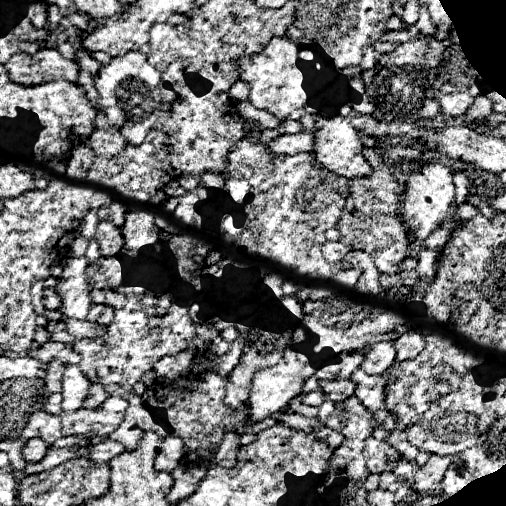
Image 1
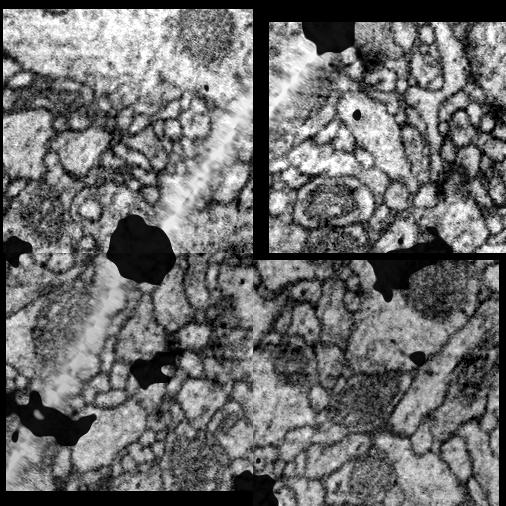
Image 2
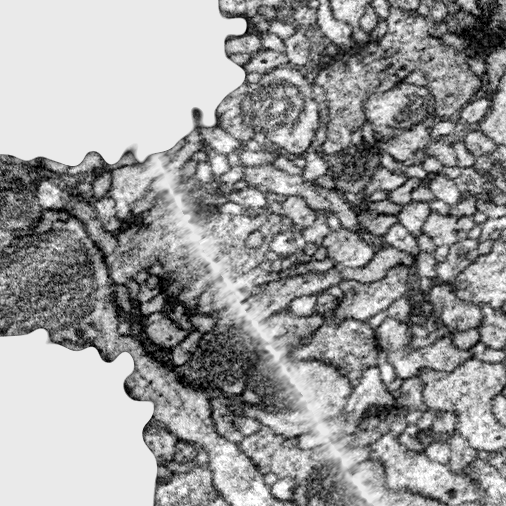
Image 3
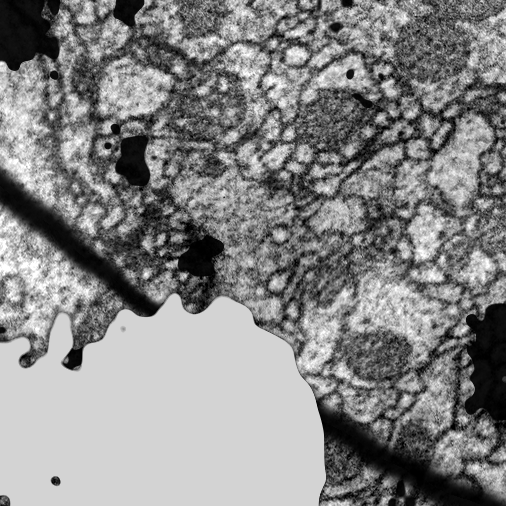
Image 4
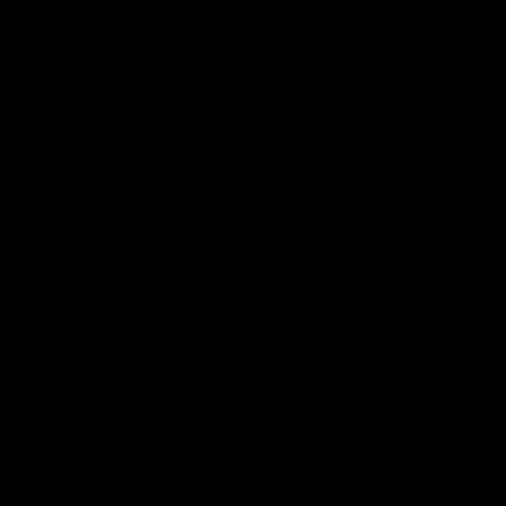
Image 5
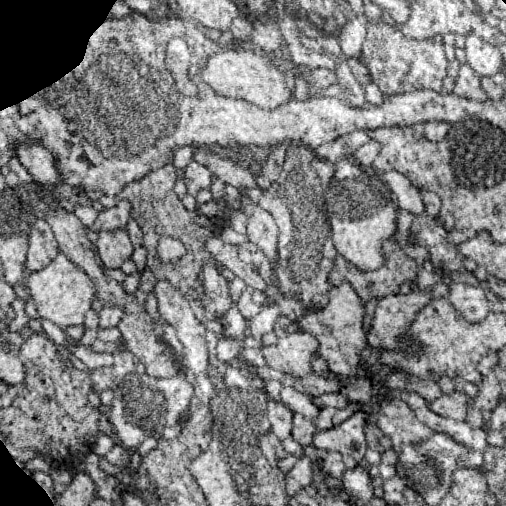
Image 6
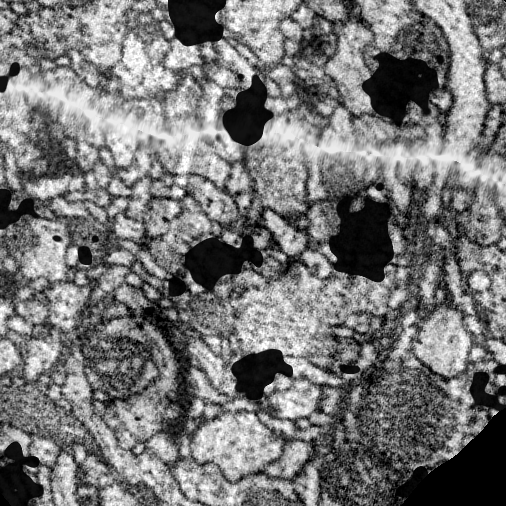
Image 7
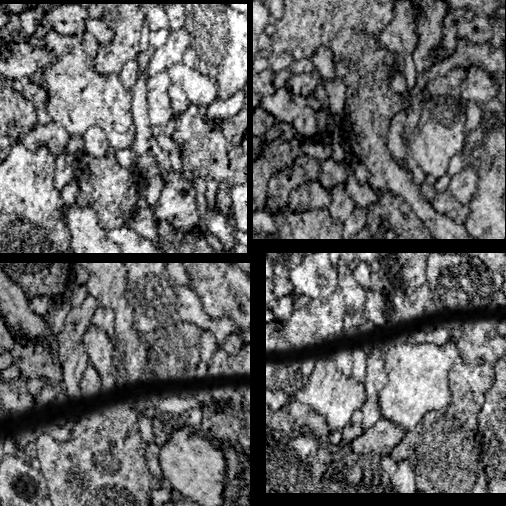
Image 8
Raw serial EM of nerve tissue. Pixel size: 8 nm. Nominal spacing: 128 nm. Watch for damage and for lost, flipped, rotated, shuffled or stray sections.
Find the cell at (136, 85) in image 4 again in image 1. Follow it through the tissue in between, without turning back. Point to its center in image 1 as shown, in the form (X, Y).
(284, 79)

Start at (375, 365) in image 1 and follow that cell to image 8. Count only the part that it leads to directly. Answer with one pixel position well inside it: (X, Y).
(89, 382)

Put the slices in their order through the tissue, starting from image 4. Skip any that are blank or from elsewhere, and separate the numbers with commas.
4, 2, 6, 3, 7, 8, 1

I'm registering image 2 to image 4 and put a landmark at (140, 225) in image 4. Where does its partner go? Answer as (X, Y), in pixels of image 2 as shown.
(143, 155)

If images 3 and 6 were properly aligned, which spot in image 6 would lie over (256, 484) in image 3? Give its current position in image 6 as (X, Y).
(420, 117)

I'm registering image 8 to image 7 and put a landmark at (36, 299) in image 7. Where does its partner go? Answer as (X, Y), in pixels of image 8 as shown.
(469, 179)

